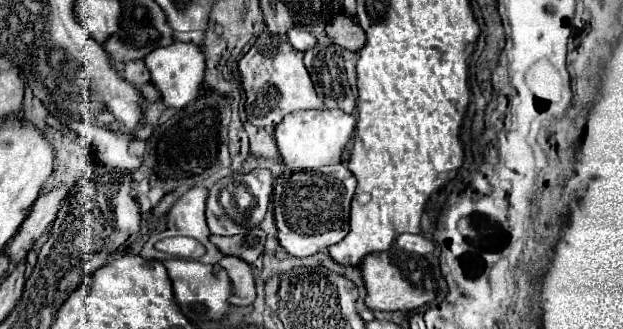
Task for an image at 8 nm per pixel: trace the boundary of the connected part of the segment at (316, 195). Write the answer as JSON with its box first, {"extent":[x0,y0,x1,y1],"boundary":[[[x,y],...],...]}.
{"extent":[270,162,356,258],"boundary":[[[344,162],[328,164],[314,170],[282,172],[280,176],[276,176],[270,204],[274,208],[280,246],[288,254],[304,258],[342,240],[348,232],[348,216],[354,190],[356,178]]]}

